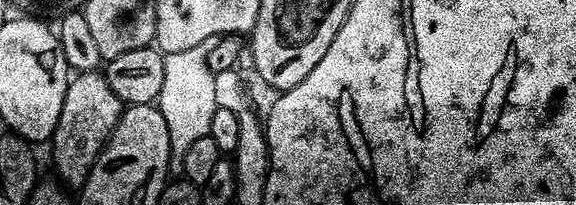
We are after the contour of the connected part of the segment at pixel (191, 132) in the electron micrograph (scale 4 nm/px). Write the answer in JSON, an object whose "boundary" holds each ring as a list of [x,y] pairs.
{"boundary":[[[197,41],[194,47],[171,50],[164,58],[166,72],[162,78],[158,108],[162,119],[166,119],[166,131],[170,135],[172,156],[168,159],[168,168],[176,175],[183,174],[183,157],[186,151],[198,139],[208,135],[210,122],[214,119],[214,111],[217,109],[214,99],[215,73],[210,71],[206,55],[210,55],[208,45]]]}

